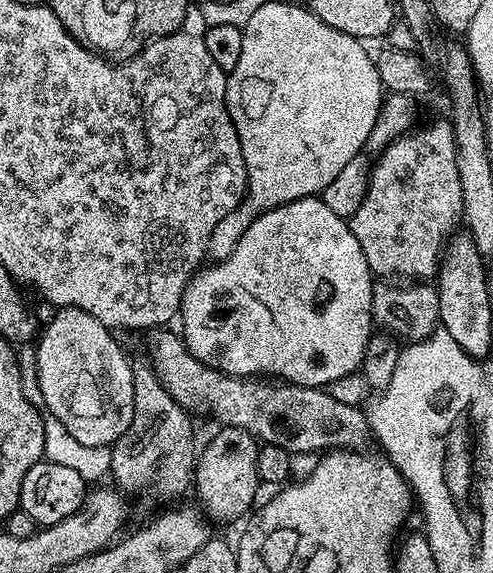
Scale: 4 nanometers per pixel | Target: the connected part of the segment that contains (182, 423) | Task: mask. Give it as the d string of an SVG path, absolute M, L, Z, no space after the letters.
M133 356L131 362L134 419L130 419L130 427L110 447L110 477L117 481L115 484L125 494L144 493L149 489L154 496L168 501L171 497L182 496L187 489L189 492L194 481L194 470L198 464L198 441L196 445L196 437L192 434L193 418L187 409L172 398L170 391L166 391L147 356Z

